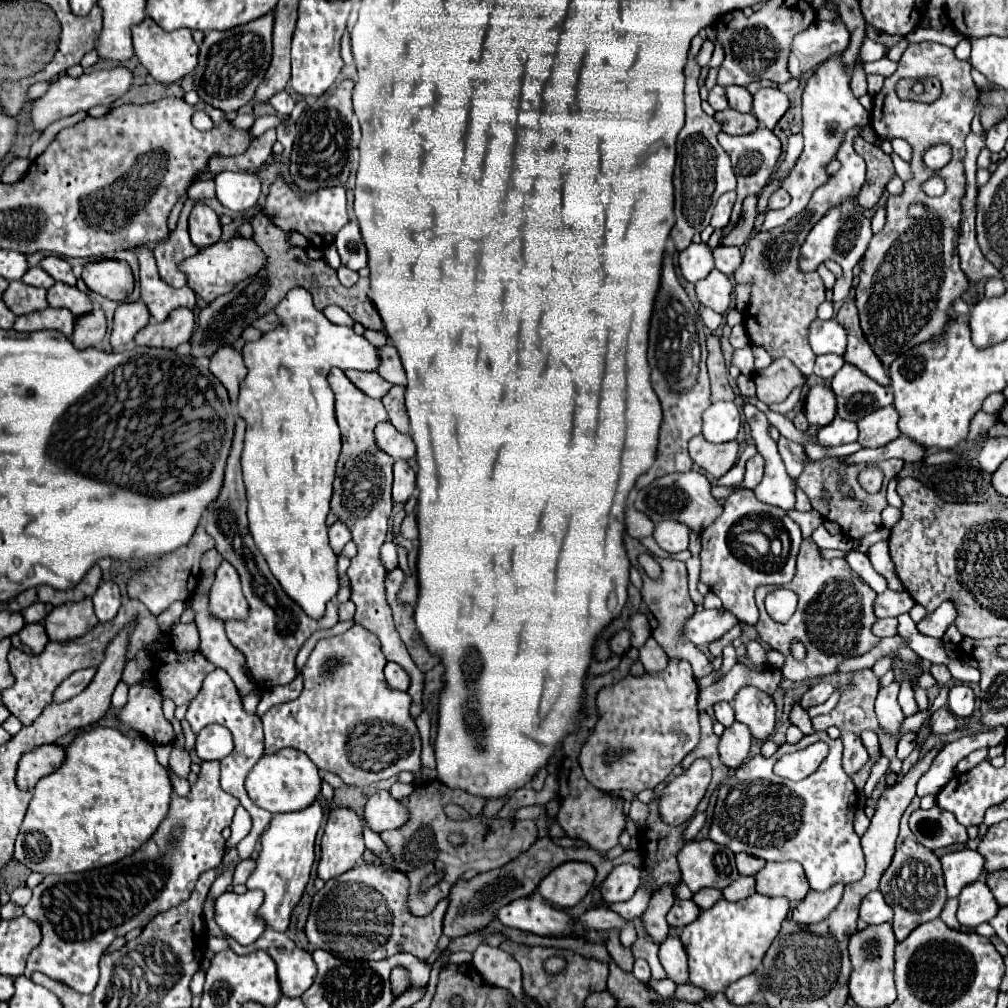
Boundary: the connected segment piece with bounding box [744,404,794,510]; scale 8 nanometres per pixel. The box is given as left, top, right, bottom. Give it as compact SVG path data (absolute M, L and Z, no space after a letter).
M746 404L744 416L746 416L746 422L750 424L752 438L758 446L758 452L764 456L764 462L766 462L764 478L754 490L756 498L764 504L778 506L782 510L792 510L794 508L794 482L784 470L784 462L778 454L776 442L768 436L766 414L760 412L752 404Z

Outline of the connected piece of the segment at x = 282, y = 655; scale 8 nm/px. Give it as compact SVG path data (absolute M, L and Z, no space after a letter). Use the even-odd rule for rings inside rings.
M242 418L236 420L236 434L232 440L232 450L226 462L224 482L220 488L218 498L206 508L204 520L206 520L206 532L214 538L216 550L222 554L224 560L228 560L240 574L242 580L242 592L248 600L250 614L244 620L228 620L226 622L226 634L228 640L244 654L246 668L260 688L274 688L280 684L290 684L296 678L294 658L302 644L320 628L332 628L338 622L338 608L336 602L330 602L326 608L326 614L322 620L312 620L306 614L302 614L302 608L290 598L286 598L286 592L278 586L278 580L270 574L270 568L266 566L266 560L256 550L254 540L248 530L248 518L246 518L246 490L242 482L242 470L240 470L240 454L242 454L242 440L244 440L244 426L246 422Z

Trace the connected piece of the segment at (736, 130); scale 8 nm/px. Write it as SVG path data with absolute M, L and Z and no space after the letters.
M732 108L716 112L714 118L722 124L722 130L726 134L734 134L734 136L752 134L758 128L758 120L754 118L754 114L742 114L742 112L736 112Z

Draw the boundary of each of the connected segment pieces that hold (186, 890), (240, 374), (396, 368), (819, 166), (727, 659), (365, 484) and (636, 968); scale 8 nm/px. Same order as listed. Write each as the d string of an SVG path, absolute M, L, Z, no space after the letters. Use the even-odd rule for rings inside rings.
M202 762L202 770L198 780L190 786L188 796L172 796L170 810L152 838L142 844L134 854L122 858L116 864L78 872L64 876L46 876L34 890L32 900L24 906L24 914L38 922L42 928L42 944L32 950L30 960L26 964L26 976L32 972L42 972L52 980L64 982L80 994L90 994L98 982L98 962L106 948L114 942L114 938L128 934L134 928L144 928L156 914L178 906L190 896L194 882L206 870L218 868L222 856L226 852L226 840L222 838L222 830L230 826L234 808L240 804L232 794L226 794L220 788L220 762Z
M222 348L218 354L214 354L214 360L210 360L210 372L224 384L224 388L230 394L230 400L238 400L238 386L240 380L246 376L246 366L242 360L242 354L234 348Z
M386 344L386 346L378 348L378 352L380 352L380 358L382 358L380 368L378 368L378 374L386 382L390 382L394 386L406 386L406 372L402 368L398 350L394 350L394 346L388 346Z
M842 54L830 56L826 62L822 62L822 66L818 66L808 76L802 96L804 96L802 98L804 150L802 150L802 156L800 156L796 168L790 172L790 176L784 180L784 186L782 186L792 196L792 202L782 210L766 212L764 224L760 228L754 228L754 232L770 230L770 228L780 226L786 220L794 218L796 214L800 214L806 208L806 204L810 200L810 194L818 186L822 186L822 182L826 182L826 178L828 178L826 164L836 158L838 146L842 144L842 138L844 138L846 130L856 126L856 124L870 124L870 112L862 108L862 104L858 102L858 98L854 98L854 94L850 90L850 74L844 68Z
M732 646L724 648L724 654L722 654L722 666L720 666L720 672L722 674L728 674L728 670L736 664L736 652Z
M332 368L328 374L328 384L334 392L336 400L336 422L342 430L342 454L338 460L336 480L334 480L334 496L332 496L332 512L350 526L352 540L358 548L358 554L352 558L348 576L352 586L352 602L356 604L356 624L364 626L366 630L374 632L380 642L384 656L396 664L400 664L410 674L410 688L408 694L412 696L412 716L420 716L422 708L422 694L424 694L424 674L416 668L412 662L406 646L402 644L394 622L392 622L392 610L386 602L386 586L384 580L388 576L384 564L380 562L380 546L386 540L388 532L388 518L392 512L392 458L386 458L376 446L374 446L374 428L380 422L388 420L386 408L382 402L374 402L372 398L366 398L346 376L340 368Z
M636 959L633 965L632 974L640 980L640 982L646 982L650 980L650 968L646 964L645 960Z

